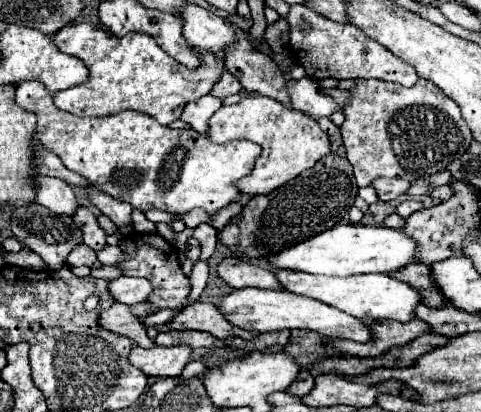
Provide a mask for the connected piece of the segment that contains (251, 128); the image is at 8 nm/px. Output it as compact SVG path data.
M246 95L236 105L222 105L208 121L208 139L212 143L248 139L262 147L252 173L236 181L240 193L246 195L272 193L328 155L328 135L318 127L316 119L310 119L302 111L292 111L278 101L270 101L264 95Z

